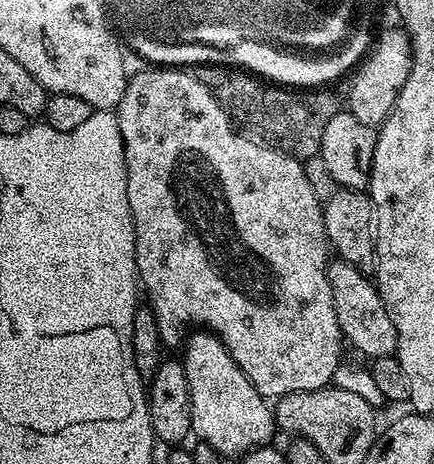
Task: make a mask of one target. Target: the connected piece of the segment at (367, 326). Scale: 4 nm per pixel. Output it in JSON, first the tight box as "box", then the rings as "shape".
{"box":[327,258,399,358],"shape":[[[340,258],[328,263],[327,279],[333,288],[335,311],[346,341],[368,358],[390,357],[398,349],[399,337],[374,281]]]}

